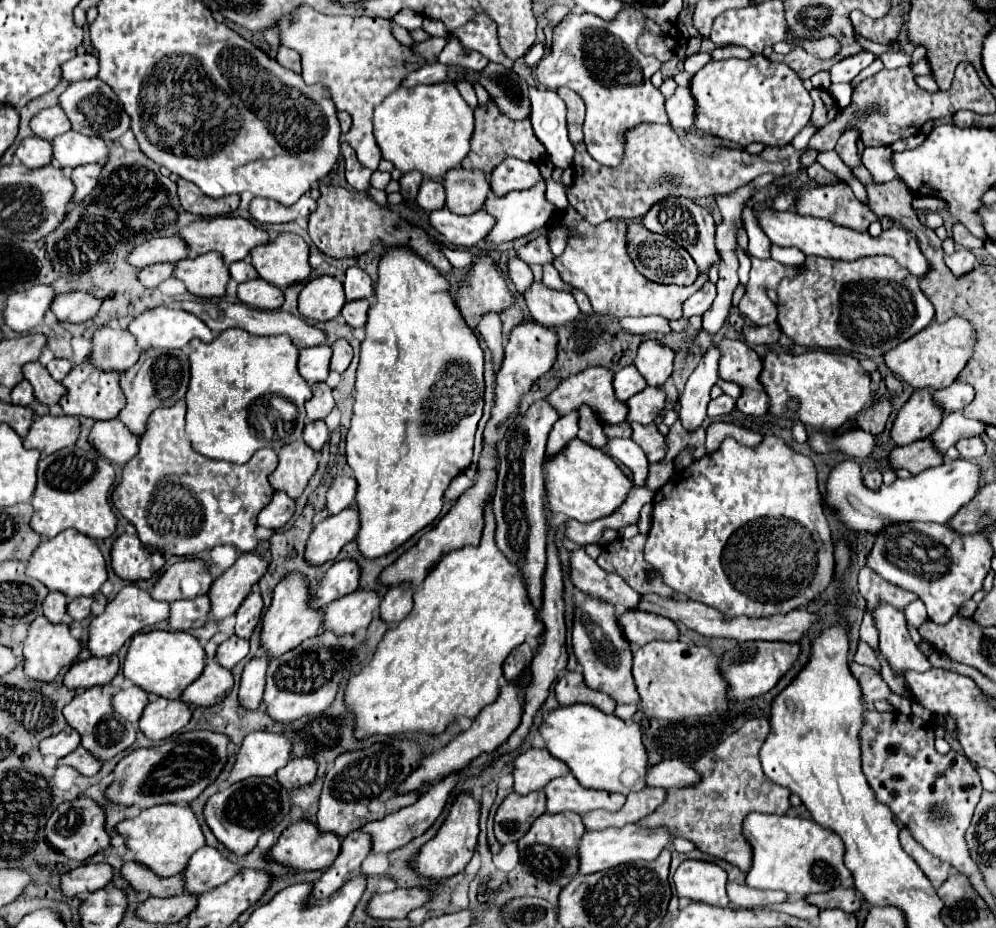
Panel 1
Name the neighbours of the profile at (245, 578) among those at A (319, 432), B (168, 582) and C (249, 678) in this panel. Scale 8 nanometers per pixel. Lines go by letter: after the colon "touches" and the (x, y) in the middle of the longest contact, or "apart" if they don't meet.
A: apart
B: touches (211, 585)
C: apart

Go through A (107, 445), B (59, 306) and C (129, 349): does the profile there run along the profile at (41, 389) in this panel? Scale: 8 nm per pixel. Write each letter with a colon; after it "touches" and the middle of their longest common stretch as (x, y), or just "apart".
A: apart
B: apart
C: apart

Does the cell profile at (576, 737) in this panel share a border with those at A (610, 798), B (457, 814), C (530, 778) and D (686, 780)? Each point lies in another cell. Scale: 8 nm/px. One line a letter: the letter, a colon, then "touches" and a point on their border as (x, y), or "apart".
A: touches (596, 789)
B: apart
C: touches (561, 761)
D: touches (646, 776)

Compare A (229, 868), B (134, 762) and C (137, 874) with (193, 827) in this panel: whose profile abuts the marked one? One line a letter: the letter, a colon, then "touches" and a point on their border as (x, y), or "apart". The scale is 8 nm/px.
A: touches (191, 857)
B: touches (163, 804)
C: touches (155, 871)

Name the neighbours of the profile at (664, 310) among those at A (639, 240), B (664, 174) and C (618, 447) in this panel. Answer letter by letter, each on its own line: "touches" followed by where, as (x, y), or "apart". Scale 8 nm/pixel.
A: touches (637, 268)
B: touches (594, 223)
C: apart

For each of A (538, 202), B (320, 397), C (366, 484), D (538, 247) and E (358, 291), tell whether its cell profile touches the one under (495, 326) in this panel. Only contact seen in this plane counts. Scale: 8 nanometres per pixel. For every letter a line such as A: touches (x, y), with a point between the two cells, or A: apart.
A: apart
B: apart
C: touches (475, 331)
D: apart
E: apart

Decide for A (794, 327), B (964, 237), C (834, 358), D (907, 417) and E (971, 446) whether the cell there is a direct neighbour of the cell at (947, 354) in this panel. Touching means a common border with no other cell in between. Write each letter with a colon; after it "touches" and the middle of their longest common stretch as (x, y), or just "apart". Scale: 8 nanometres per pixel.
A: touches (907, 338)
B: apart
C: apart
D: touches (925, 388)
E: apart

